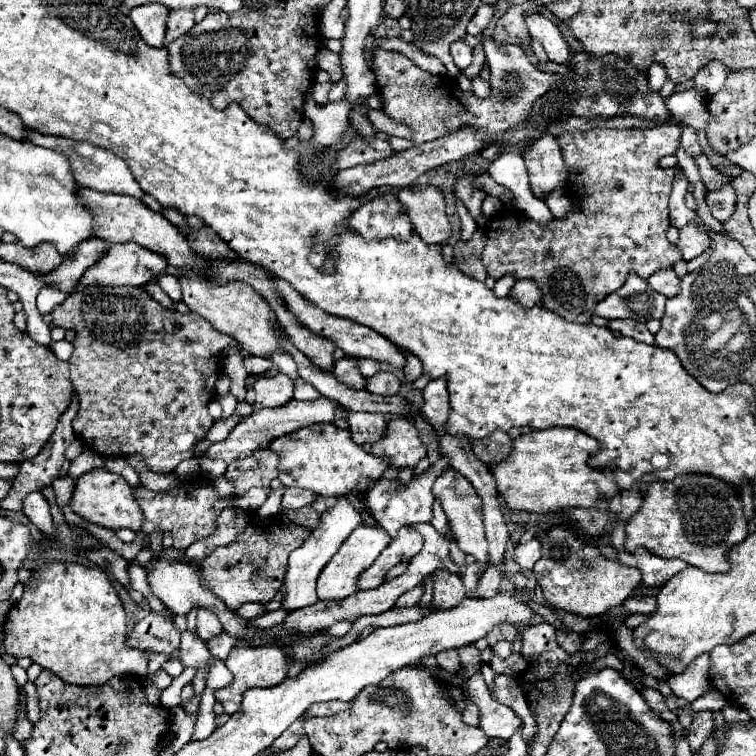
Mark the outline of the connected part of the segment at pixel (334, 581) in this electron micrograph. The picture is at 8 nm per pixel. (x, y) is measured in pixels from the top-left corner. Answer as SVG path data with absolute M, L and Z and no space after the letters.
M375 481L367 483L365 489L355 489L355 491L349 491L345 497L347 501L357 507L357 511L361 513L361 525L357 529L351 531L351 535L343 541L343 545L339 547L339 551L331 557L331 561L323 567L319 579L317 579L317 595L321 601L335 601L335 599L345 599L349 597L351 593L357 593L357 579L361 575L361 571L369 569L371 563L379 557L379 553L389 545L391 537L385 533L385 529L379 527L379 523L373 519L373 515L369 515L369 511L365 509L365 503L363 503L363 493L367 493L371 487L375 485Z

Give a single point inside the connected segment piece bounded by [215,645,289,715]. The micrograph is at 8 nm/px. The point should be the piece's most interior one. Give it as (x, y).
(251, 667)

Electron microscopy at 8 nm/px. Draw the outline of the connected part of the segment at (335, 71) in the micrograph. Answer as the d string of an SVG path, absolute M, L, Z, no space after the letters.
M321 49L317 53L317 65L319 65L319 69L325 69L331 75L333 83L337 83L341 79L341 67L339 67L339 55L337 53Z

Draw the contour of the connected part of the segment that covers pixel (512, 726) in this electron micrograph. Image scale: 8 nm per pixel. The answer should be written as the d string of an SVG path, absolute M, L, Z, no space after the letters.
M475 673L467 679L467 691L475 691L475 705L481 711L479 727L485 731L487 737L509 739L515 731L523 727L521 717L517 717L509 707L499 705L491 699L487 683L481 673Z

